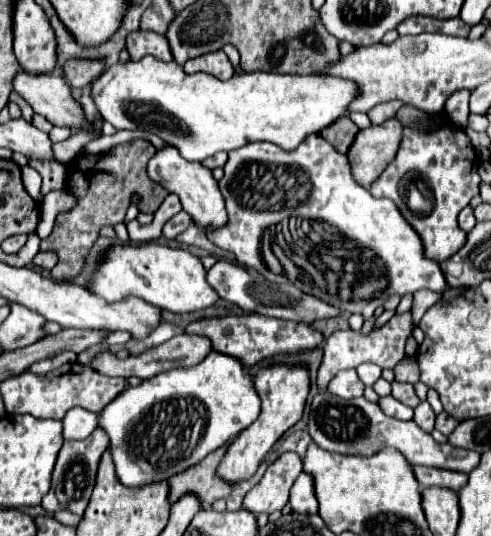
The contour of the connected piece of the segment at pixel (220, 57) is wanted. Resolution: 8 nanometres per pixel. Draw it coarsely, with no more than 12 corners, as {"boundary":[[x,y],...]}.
{"boundary":[[223,51],[189,59],[185,73],[205,71],[217,79],[235,73]]}

